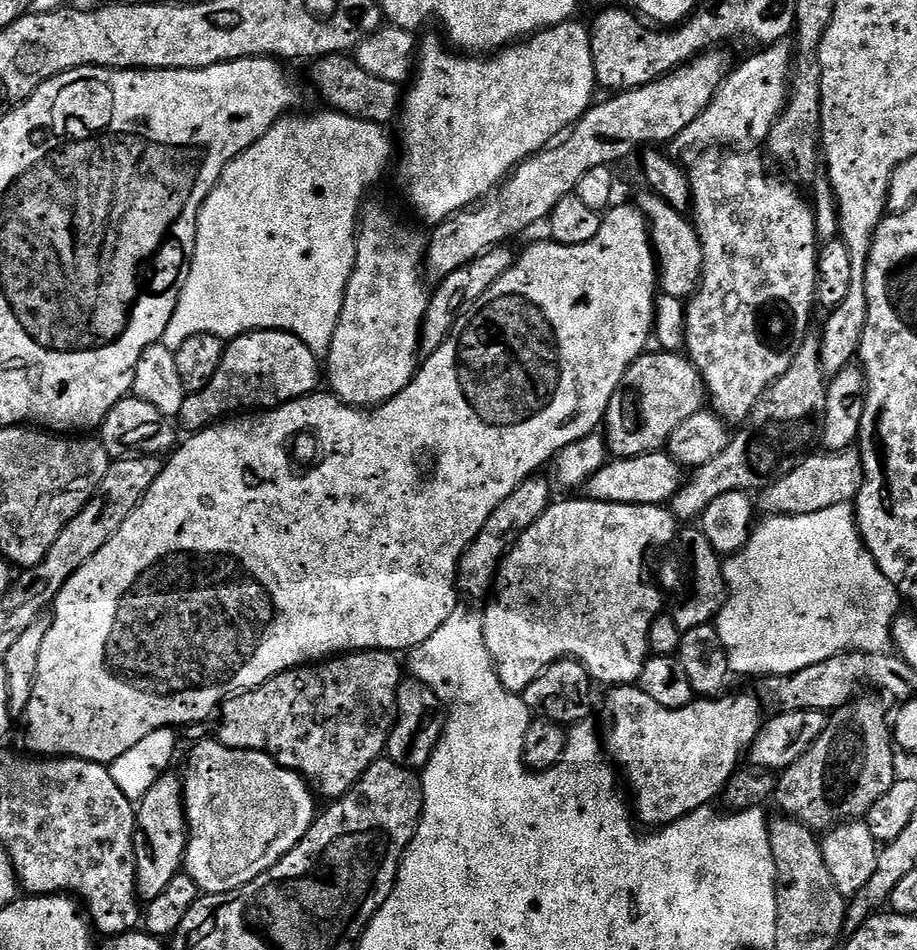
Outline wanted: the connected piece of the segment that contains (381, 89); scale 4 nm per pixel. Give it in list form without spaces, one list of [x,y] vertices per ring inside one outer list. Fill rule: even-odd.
[[[344,54],[319,57],[311,65],[312,84],[316,92],[325,100],[329,109],[353,116],[355,120],[366,120],[369,124],[388,126],[395,121],[402,111],[402,88],[386,78],[374,78],[356,64],[355,59]]]

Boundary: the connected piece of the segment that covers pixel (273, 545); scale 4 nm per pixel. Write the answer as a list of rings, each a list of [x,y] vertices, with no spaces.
[[[635,203],[618,204],[609,207],[603,213],[598,234],[582,246],[562,246],[555,242],[547,242],[548,244],[532,244],[524,253],[521,251],[516,257],[516,263],[510,266],[510,270],[506,270],[506,274],[502,274],[502,278],[498,278],[498,282],[494,282],[494,286],[490,286],[490,290],[486,290],[486,294],[482,294],[482,298],[471,301],[466,310],[460,313],[456,319],[454,330],[446,338],[446,342],[442,342],[442,346],[438,346],[438,350],[434,350],[434,354],[419,365],[410,386],[406,386],[406,390],[402,390],[402,394],[390,398],[386,403],[368,411],[354,408],[351,404],[346,404],[343,400],[338,399],[337,396],[320,390],[311,396],[303,396],[290,401],[289,404],[281,404],[278,408],[265,411],[263,415],[240,414],[235,418],[228,418],[223,422],[203,428],[200,432],[191,433],[187,437],[189,440],[185,444],[183,441],[167,457],[164,469],[158,474],[158,478],[150,486],[150,490],[146,490],[146,494],[140,499],[139,506],[132,511],[130,518],[126,518],[126,522],[122,522],[122,526],[118,526],[118,534],[114,534],[114,538],[110,538],[110,542],[106,542],[106,546],[102,546],[102,550],[98,550],[98,554],[94,554],[94,558],[90,558],[90,562],[86,562],[86,566],[77,570],[66,582],[66,586],[62,586],[62,590],[56,595],[56,603],[50,609],[50,627],[46,630],[45,640],[42,641],[42,654],[38,654],[38,674],[34,678],[34,692],[22,717],[24,740],[28,743],[27,751],[40,758],[89,760],[110,766],[116,759],[123,759],[124,755],[132,752],[134,746],[138,746],[142,742],[142,738],[154,734],[154,730],[175,729],[176,724],[196,724],[199,720],[206,719],[211,712],[213,715],[229,696],[234,696],[238,692],[246,692],[249,688],[262,686],[270,678],[288,672],[292,668],[320,662],[325,658],[335,658],[349,652],[374,651],[401,654],[400,652],[405,651],[404,653],[407,653],[411,649],[422,646],[422,642],[426,642],[426,638],[431,638],[438,631],[438,626],[442,626],[442,622],[446,622],[446,618],[450,618],[450,614],[458,607],[456,568],[460,565],[462,554],[468,549],[470,542],[474,542],[474,538],[478,538],[478,530],[482,530],[482,526],[486,526],[486,518],[490,518],[490,514],[494,514],[494,510],[498,510],[499,504],[505,498],[510,498],[510,494],[514,494],[514,490],[518,490],[522,481],[537,475],[543,469],[540,467],[547,460],[548,463],[555,461],[556,455],[566,446],[593,435],[603,425],[604,415],[610,406],[610,398],[614,398],[614,394],[624,383],[626,370],[630,370],[632,363],[644,355],[649,347],[648,339],[649,342],[653,339],[658,299],[658,265],[654,241],[650,235],[650,225]]]

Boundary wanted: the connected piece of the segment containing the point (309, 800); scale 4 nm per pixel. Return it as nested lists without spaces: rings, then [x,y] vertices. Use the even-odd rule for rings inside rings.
[[[216,738],[193,746],[188,756],[188,769],[182,772],[182,795],[184,817],[188,819],[183,871],[194,878],[201,893],[210,896],[233,892],[266,874],[270,866],[298,846],[318,815],[317,797],[300,773],[282,767],[267,752],[228,748]]]

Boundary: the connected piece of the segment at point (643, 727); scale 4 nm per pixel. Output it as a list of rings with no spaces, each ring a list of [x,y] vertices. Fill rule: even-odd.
[[[621,684],[609,687],[607,692],[604,713],[598,716],[602,743],[609,757],[618,765],[623,779],[624,776],[628,779],[632,787],[635,815],[641,825],[648,824],[644,826],[673,824],[683,816],[711,805],[712,799],[715,796],[717,799],[723,793],[728,780],[741,767],[742,758],[747,757],[748,749],[762,727],[761,703],[755,695],[752,697],[746,692],[740,692],[737,696],[724,694],[719,698],[696,698],[678,710],[658,706],[658,702],[654,702],[654,698],[649,698],[638,686]]]

